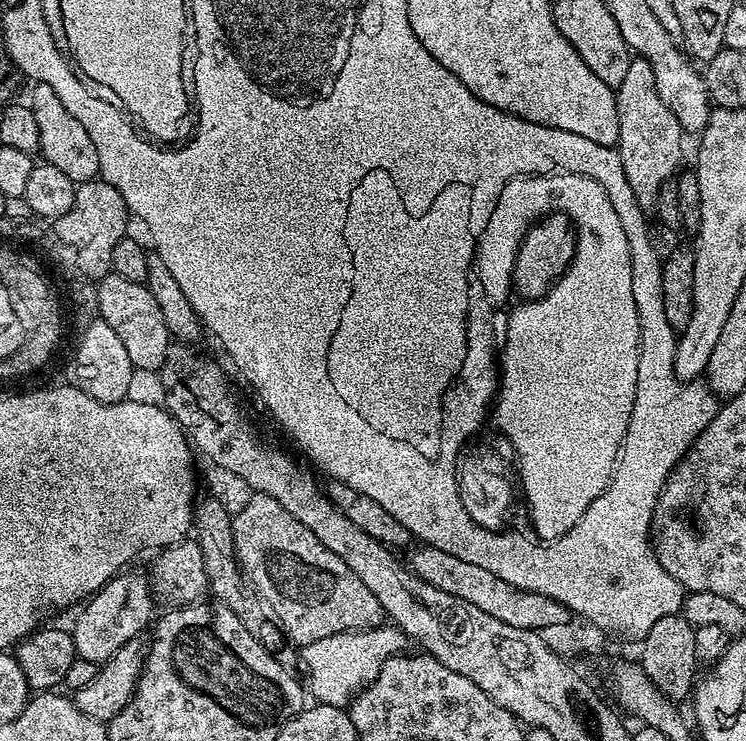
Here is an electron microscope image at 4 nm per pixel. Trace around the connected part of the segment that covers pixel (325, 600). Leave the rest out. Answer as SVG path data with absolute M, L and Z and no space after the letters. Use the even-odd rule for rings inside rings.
M261 492L249 497L232 517L236 559L253 593L268 603L281 633L289 636L293 645L313 644L334 634L362 632L385 623L378 598L334 550L326 550L318 542L314 530L306 530L274 498Z

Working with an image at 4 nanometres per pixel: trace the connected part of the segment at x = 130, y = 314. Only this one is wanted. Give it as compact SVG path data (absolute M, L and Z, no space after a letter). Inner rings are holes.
M111 271L96 284L94 304L97 309L100 307L99 319L105 320L110 330L118 334L122 346L126 346L133 369L159 373L166 362L170 337L166 318L162 318L162 310L158 302L154 302L154 294L150 294L147 283L130 282L130 278L122 278L122 274Z

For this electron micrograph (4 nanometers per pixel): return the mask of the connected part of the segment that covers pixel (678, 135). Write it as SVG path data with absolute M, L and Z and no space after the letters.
M632 58L626 78L622 79L622 84L616 86L614 91L618 106L618 151L622 158L622 170L626 170L626 182L630 182L634 198L638 198L638 206L652 210L656 207L658 190L662 190L664 183L673 179L674 173L681 167L680 151L684 148L683 138L685 139L686 133L678 118L674 118L670 106L666 106L662 100L662 94L658 92L654 80L654 70L648 60Z

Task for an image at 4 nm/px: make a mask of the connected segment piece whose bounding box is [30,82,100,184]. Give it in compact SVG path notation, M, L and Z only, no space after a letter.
M36 82L31 87L30 107L38 122L39 155L43 163L58 166L58 170L62 170L62 174L66 174L66 178L70 178L75 184L85 184L97 179L100 176L98 150L94 150L94 142L90 134L86 134L82 122L78 122L78 118L74 118L74 114L70 114L70 110L62 106L62 98L58 98L58 94L54 94L50 86Z

